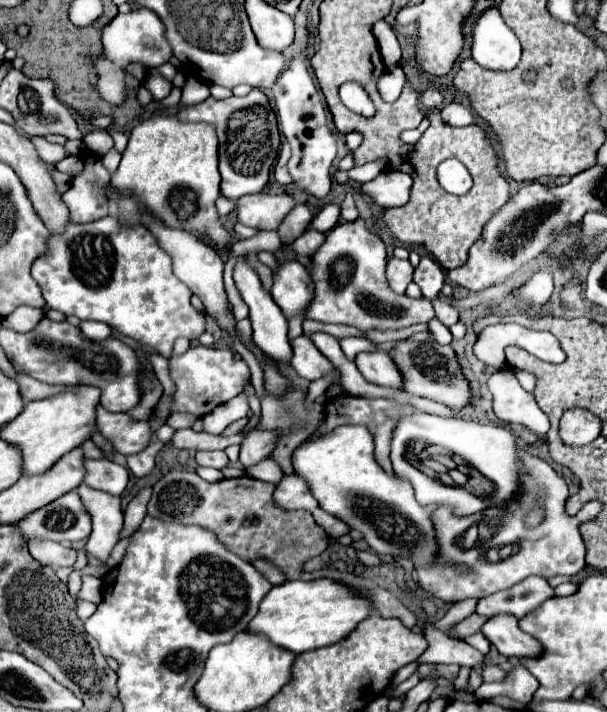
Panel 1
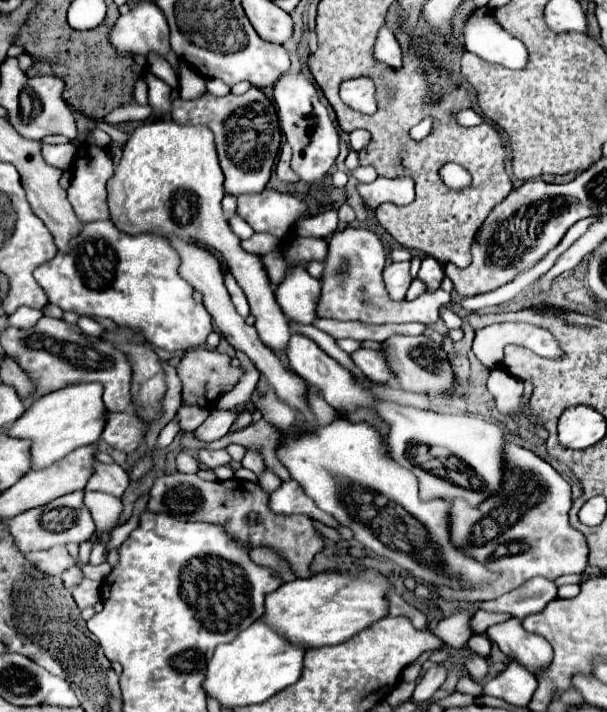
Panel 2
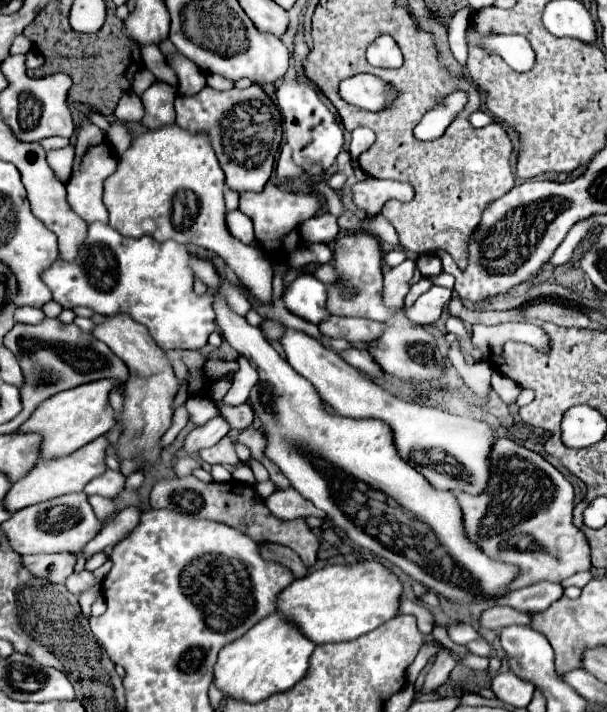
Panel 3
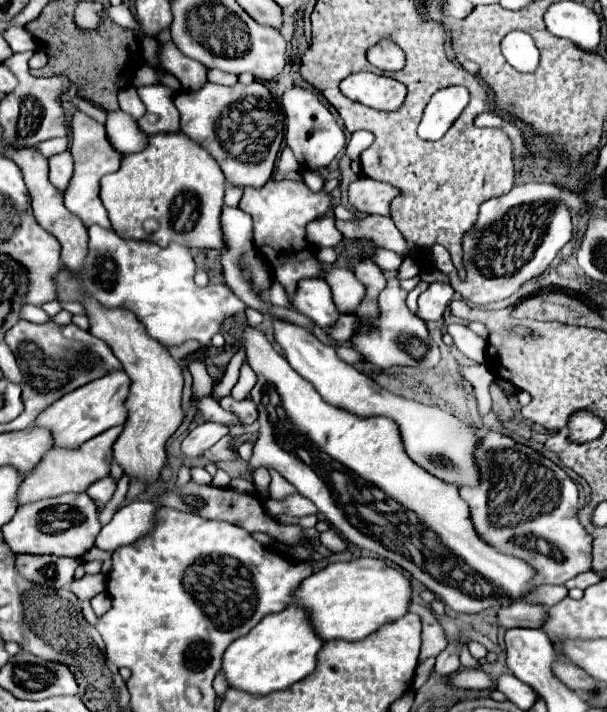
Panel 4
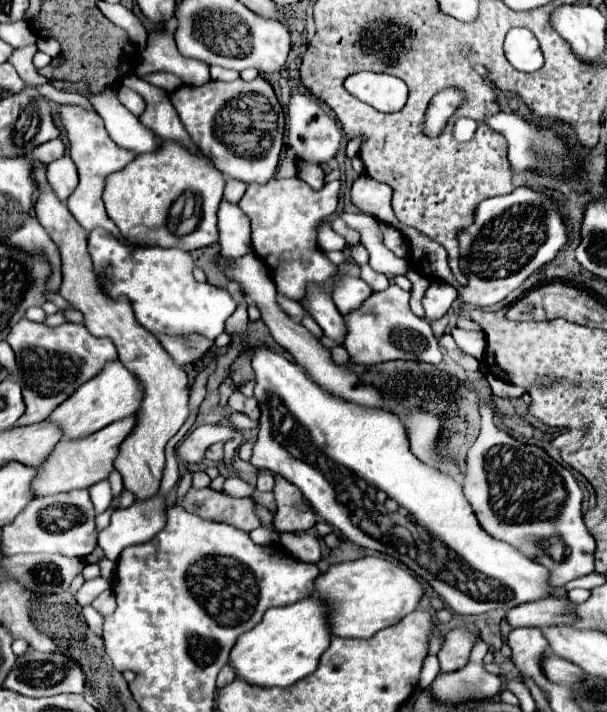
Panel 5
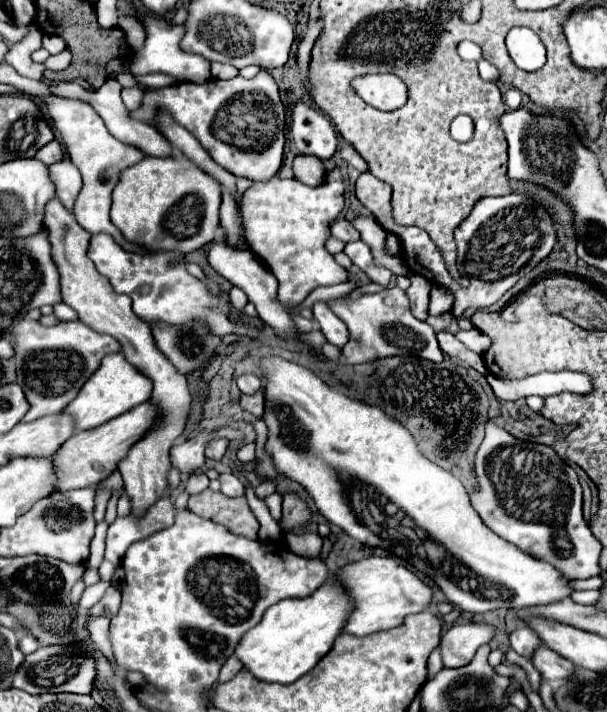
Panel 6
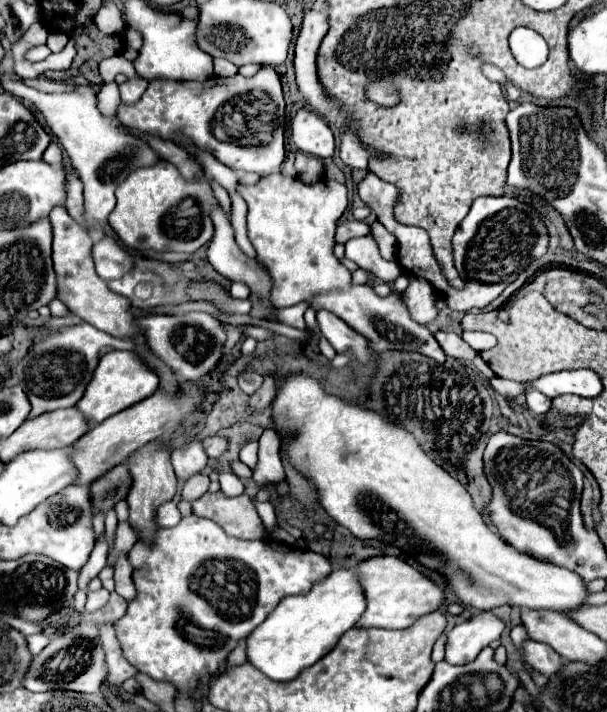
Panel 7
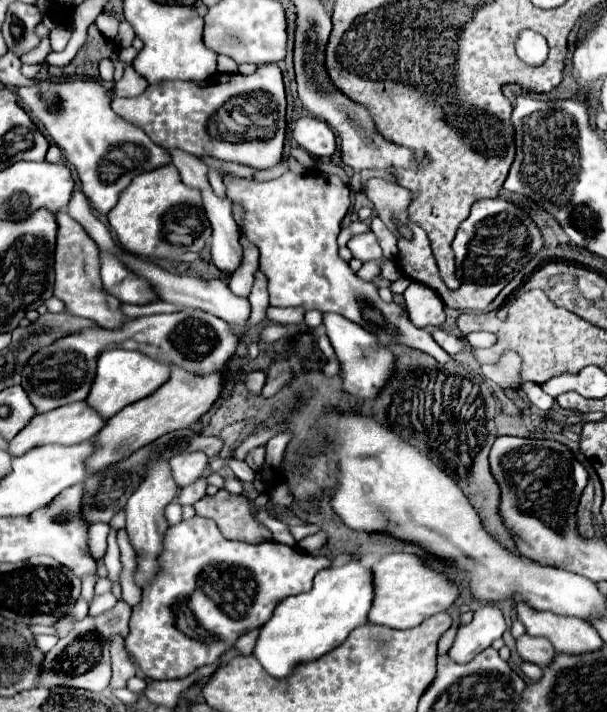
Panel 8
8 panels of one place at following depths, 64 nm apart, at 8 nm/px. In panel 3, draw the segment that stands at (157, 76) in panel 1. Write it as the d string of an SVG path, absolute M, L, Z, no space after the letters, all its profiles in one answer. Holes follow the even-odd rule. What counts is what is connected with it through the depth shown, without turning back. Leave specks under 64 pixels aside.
M154 82L142 96L146 116L142 118L142 124L146 128L158 128L164 124L174 124L174 98L176 88L166 82Z

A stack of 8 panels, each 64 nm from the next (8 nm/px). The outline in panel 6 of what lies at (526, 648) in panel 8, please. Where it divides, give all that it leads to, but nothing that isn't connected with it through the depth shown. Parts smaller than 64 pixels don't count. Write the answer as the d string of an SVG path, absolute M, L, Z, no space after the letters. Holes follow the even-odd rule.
M546 646L540 648L540 652L536 652L536 656L532 656L532 664L542 674L542 678L548 682L570 680L570 676L576 672L576 666L570 660L560 658L556 652L552 652Z

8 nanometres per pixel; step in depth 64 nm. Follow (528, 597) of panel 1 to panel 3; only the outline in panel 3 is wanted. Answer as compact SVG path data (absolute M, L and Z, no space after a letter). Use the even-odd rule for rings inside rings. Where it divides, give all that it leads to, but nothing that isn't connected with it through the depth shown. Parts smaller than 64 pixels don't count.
M536 582L530 584L522 590L514 590L508 592L508 596L500 598L496 602L496 606L510 606L518 612L526 612L526 614L534 614L540 610L546 610L552 602L556 602L558 598L562 598L562 586L560 584L552 584L552 582Z

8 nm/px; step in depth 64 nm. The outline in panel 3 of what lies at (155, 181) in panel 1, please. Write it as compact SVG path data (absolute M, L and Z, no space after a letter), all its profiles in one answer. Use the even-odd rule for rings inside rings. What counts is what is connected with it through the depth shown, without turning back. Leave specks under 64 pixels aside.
M176 124L160 126L154 130L144 130L136 136L130 148L120 156L118 168L104 182L104 204L110 212L110 226L116 228L124 236L140 238L144 234L142 220L152 218L156 222L156 230L152 232L154 240L176 240L180 244L196 244L208 250L214 250L226 266L238 276L242 286L250 292L250 296L260 304L274 304L272 296L272 266L264 250L252 248L236 240L226 226L226 208L224 208L224 172L218 164L218 158L212 150L210 136L206 132L190 132ZM264 318L262 324L260 324L260 330L262 330L262 334L266 336L266 340L274 342L274 340L282 340L286 328L284 328L280 322L274 322L274 320L270 320L270 318Z

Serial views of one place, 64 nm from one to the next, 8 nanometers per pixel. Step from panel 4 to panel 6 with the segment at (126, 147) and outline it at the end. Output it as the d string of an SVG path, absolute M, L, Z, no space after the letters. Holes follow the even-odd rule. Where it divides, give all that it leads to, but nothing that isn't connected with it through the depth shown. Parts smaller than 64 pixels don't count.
M106 80L104 86L100 90L94 90L94 92L78 86L76 82L58 82L58 84L52 84L50 88L52 88L52 92L56 96L64 96L64 98L74 98L76 96L76 98L88 102L102 116L102 120L104 120L104 124L106 124L106 128L108 128L108 132L112 136L116 136L124 144L140 148L140 152L144 152L146 156L170 156L174 152L172 146L170 146L170 142L164 140L164 136L160 136L160 132L154 126L150 126L146 122L140 122L140 120L134 120L130 116L130 112L126 110L126 106L122 104L122 98L120 98L122 86L116 80Z

